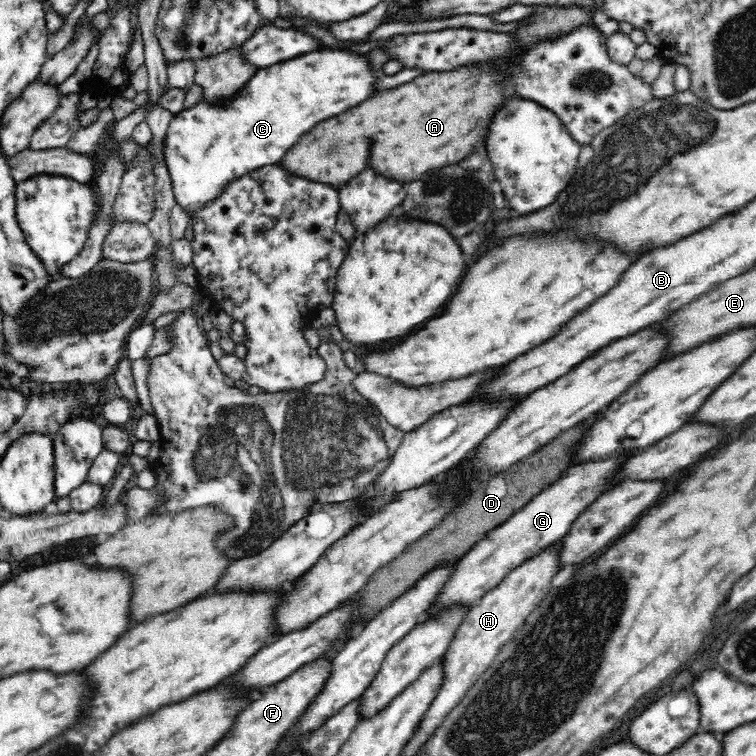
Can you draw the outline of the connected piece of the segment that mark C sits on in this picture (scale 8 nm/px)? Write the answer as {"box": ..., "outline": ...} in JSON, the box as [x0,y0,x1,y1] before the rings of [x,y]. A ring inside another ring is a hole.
{"box":[166,48,382,210],"outline":[[[324,48],[259,68],[252,80],[244,86],[244,90],[226,106],[211,106],[202,99],[195,107],[174,113],[166,138],[166,163],[177,203],[182,205],[184,210],[196,210],[218,198],[228,182],[242,178],[252,170],[277,164],[302,135],[322,120],[334,118],[376,95],[380,78],[382,74],[378,74],[378,69],[372,67],[369,55],[348,49]]]}

